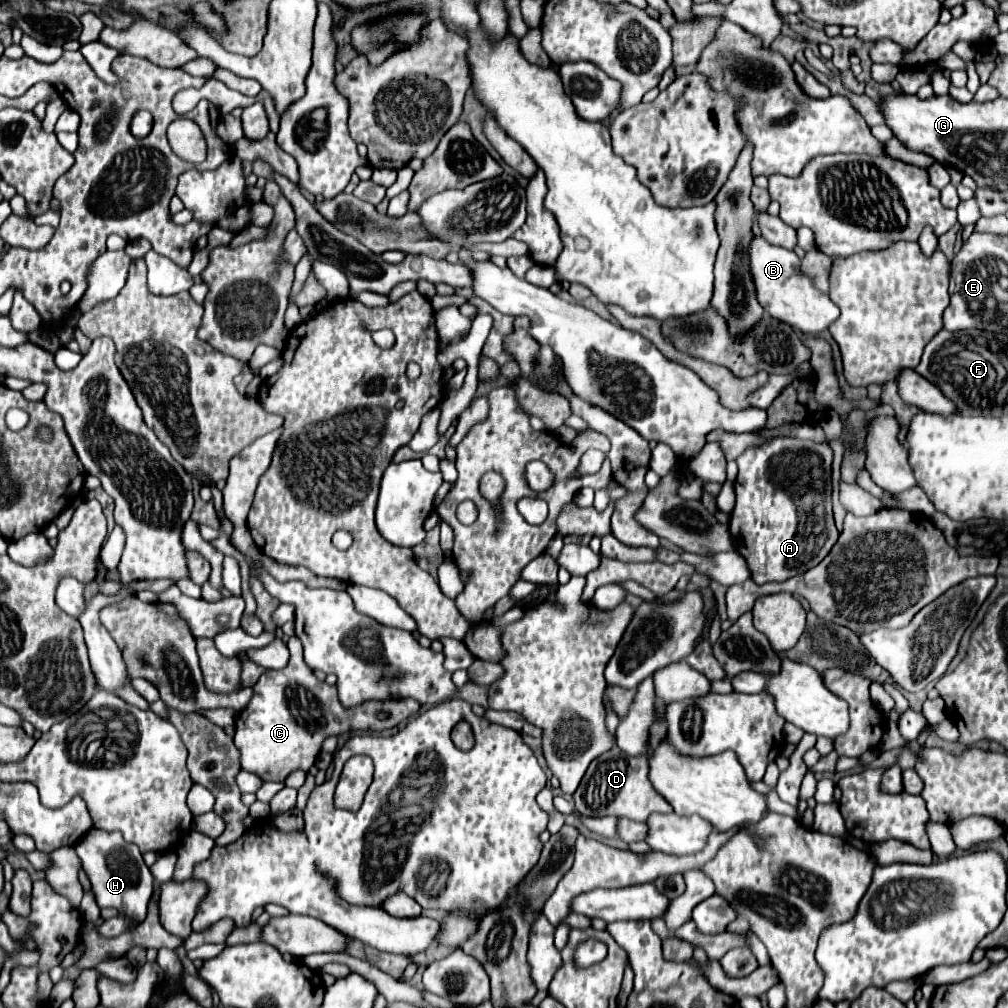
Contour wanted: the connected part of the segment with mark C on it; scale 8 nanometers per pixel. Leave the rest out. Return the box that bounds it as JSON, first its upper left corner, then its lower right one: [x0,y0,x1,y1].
[235,665,421,781]

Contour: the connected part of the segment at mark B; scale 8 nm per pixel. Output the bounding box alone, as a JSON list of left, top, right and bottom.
[749,235,839,335]

